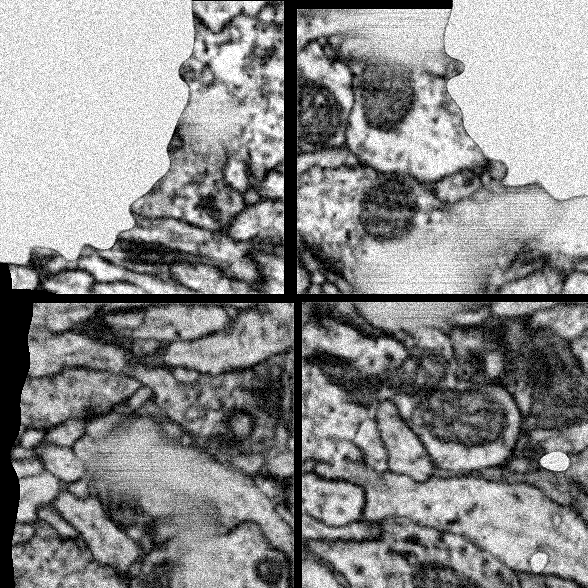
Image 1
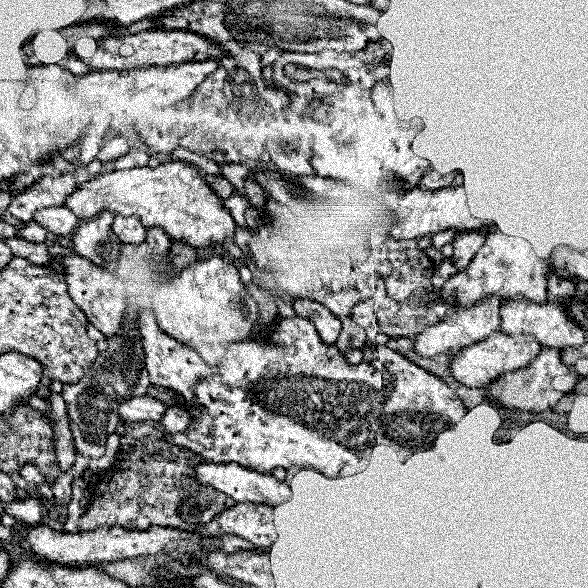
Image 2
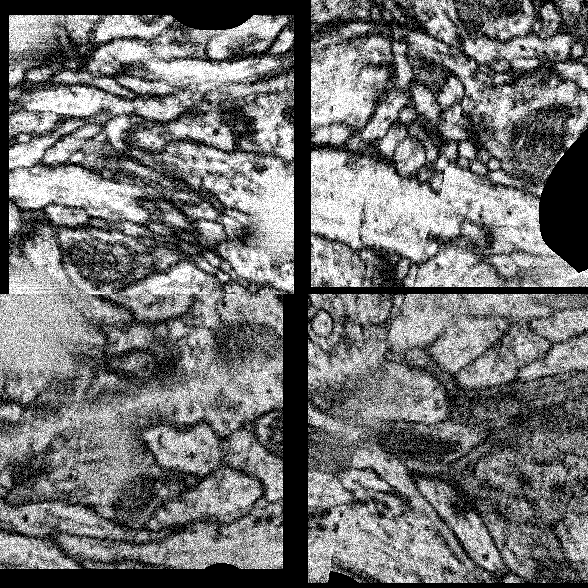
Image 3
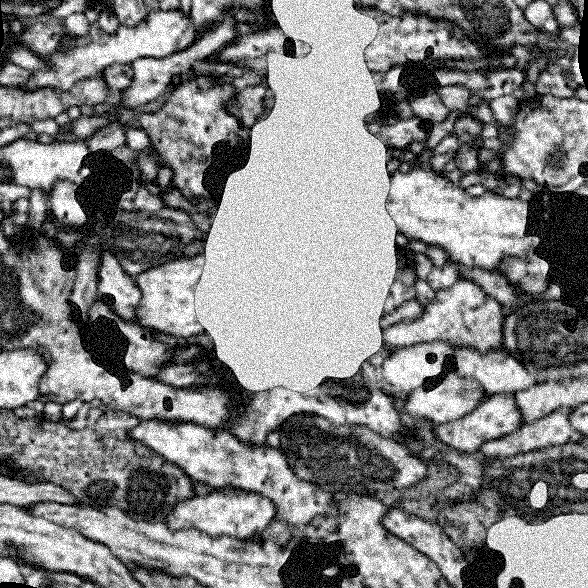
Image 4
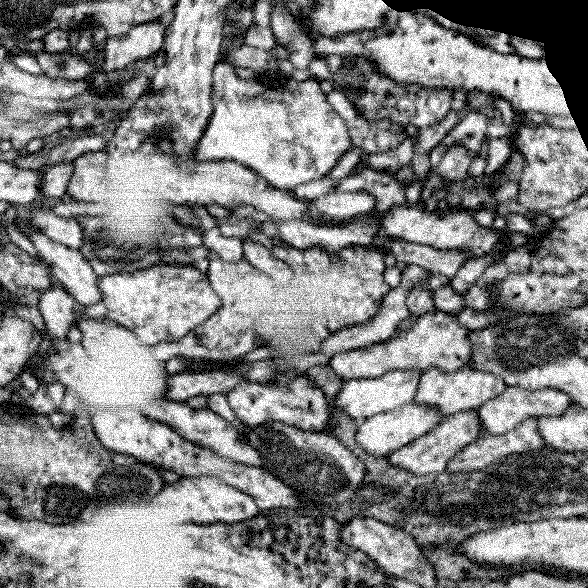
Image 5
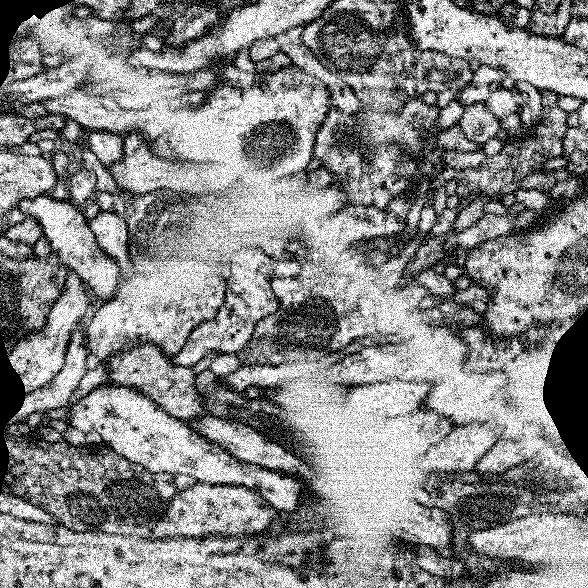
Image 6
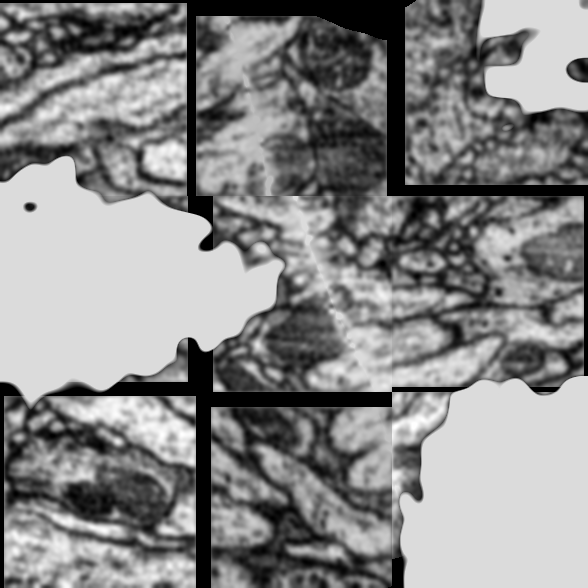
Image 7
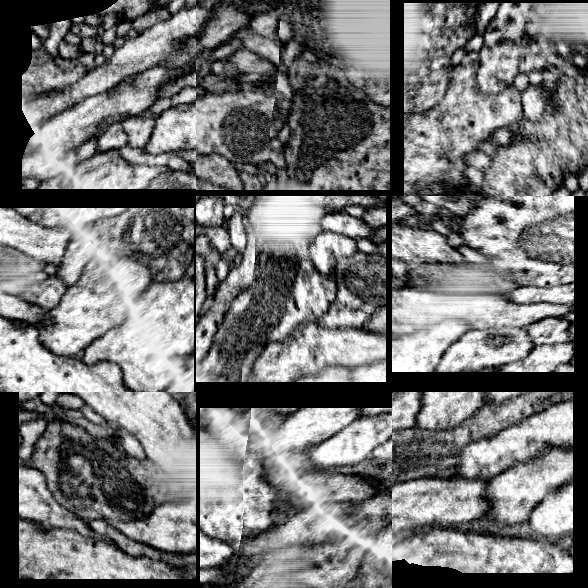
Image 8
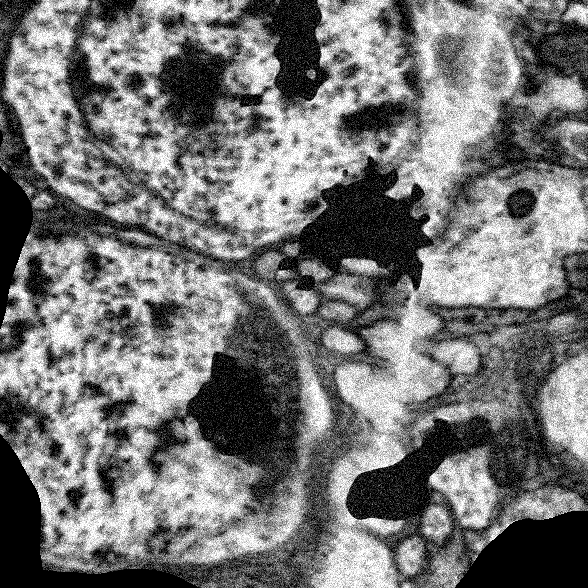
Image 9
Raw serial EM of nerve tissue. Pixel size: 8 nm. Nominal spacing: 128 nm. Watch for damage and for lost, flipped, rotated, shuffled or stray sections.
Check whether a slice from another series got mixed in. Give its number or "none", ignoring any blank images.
9

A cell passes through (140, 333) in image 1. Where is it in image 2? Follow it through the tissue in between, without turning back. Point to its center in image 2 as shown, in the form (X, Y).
(155, 47)

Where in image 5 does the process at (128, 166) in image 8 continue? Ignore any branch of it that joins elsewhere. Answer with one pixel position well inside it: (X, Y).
(182, 100)

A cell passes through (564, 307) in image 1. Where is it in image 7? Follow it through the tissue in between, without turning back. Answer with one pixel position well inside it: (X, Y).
(383, 468)

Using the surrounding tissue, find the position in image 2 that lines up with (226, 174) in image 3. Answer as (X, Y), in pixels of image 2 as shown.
(252, 154)

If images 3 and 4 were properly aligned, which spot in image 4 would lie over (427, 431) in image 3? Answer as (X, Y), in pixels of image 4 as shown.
(418, 472)

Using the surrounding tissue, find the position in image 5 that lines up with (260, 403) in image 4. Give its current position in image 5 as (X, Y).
(234, 420)

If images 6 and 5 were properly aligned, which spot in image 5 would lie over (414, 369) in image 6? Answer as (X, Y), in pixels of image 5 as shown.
(385, 372)

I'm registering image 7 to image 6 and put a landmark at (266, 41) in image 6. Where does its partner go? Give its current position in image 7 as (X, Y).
(265, 59)

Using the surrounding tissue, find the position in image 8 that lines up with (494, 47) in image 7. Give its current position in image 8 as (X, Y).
(493, 32)

